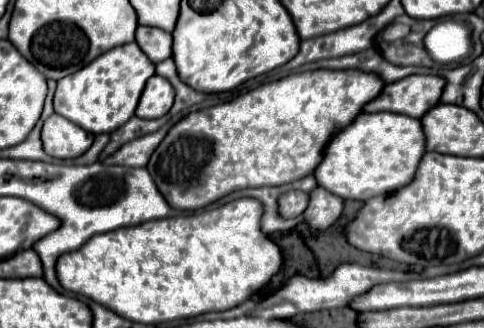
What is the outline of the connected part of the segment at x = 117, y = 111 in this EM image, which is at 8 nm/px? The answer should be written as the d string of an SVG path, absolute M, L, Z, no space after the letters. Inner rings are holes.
M137 42L117 46L101 54L99 58L95 58L91 64L77 70L69 78L57 82L53 98L55 112L91 134L103 134L103 132L109 134L119 126L123 126L135 114L145 82L153 74L155 74L155 64L149 62L149 58L143 54Z

